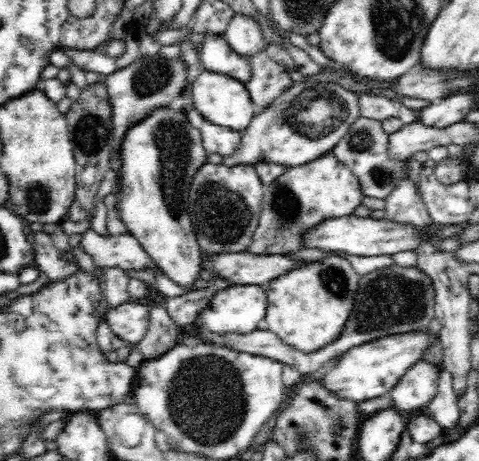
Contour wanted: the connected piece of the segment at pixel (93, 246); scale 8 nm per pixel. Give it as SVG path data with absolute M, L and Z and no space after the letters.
M90 228L81 235L80 247L95 267L115 267L131 272L153 268L159 272L139 241L129 233L103 237Z

